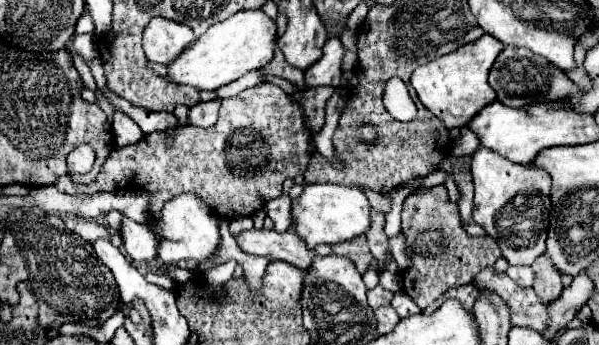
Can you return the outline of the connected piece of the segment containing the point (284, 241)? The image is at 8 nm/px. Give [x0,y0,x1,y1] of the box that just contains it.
[237,229,313,269]

